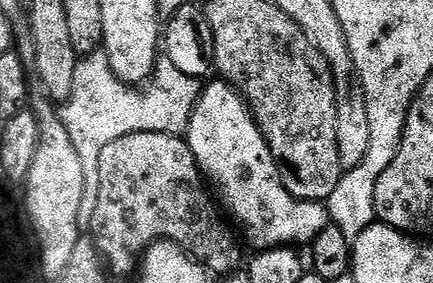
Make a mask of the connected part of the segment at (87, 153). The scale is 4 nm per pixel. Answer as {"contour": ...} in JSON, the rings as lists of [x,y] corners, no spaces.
{"contour":[[[103,51],[85,56],[77,63],[74,90],[70,90],[70,98],[63,101],[59,114],[62,126],[66,126],[66,134],[70,134],[70,142],[74,142],[74,150],[78,152],[78,162],[82,162],[84,193],[80,203],[81,213],[91,214],[96,209],[98,158],[102,158],[102,150],[106,150],[110,142],[126,138],[126,134],[161,132],[184,136],[201,91],[202,84],[197,77],[182,74],[182,70],[178,70],[178,66],[167,58],[157,59],[152,79],[141,88],[124,84],[117,78]]]}

